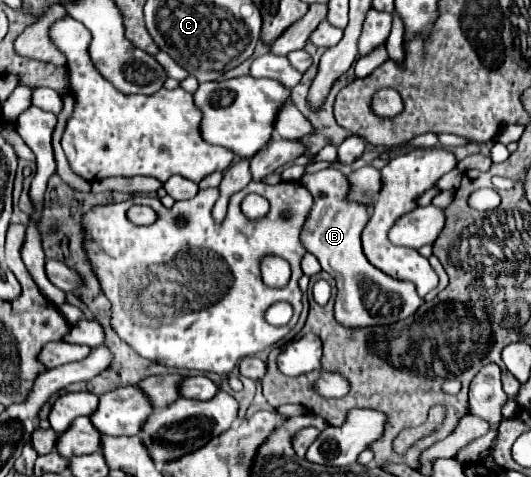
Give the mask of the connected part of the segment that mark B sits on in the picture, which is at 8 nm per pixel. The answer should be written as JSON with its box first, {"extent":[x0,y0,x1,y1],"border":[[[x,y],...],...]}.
{"extent":[302,169,422,327],"border":[[[322,169],[314,175],[304,175],[302,185],[312,193],[314,203],[302,225],[302,245],[312,253],[322,269],[336,279],[338,295],[334,303],[334,315],[346,327],[364,325],[390,325],[404,317],[410,317],[420,305],[422,297],[412,283],[394,279],[376,269],[362,253],[360,233],[370,219],[370,211],[364,203],[348,201],[350,181],[338,169]]]}

